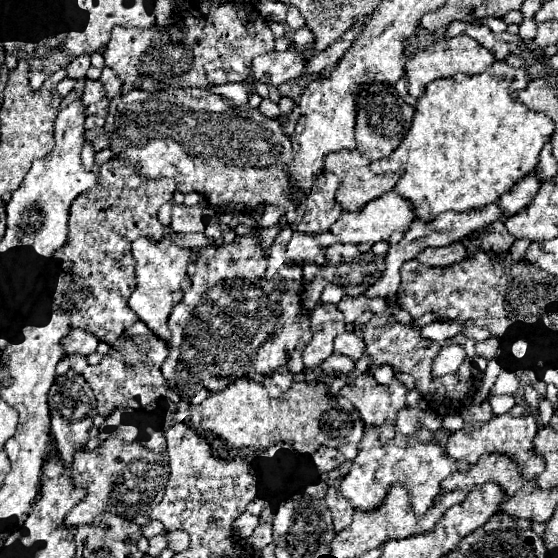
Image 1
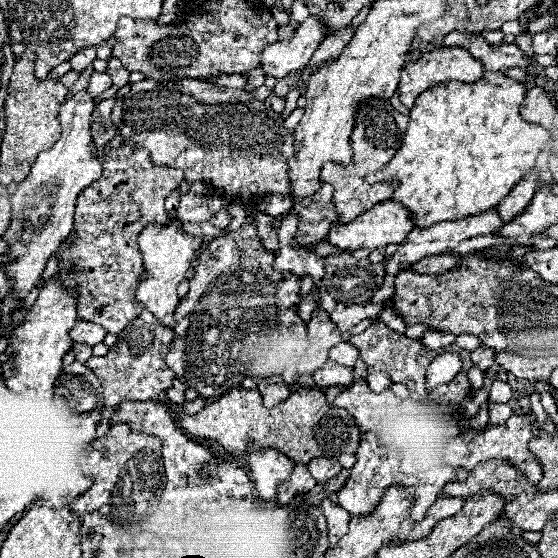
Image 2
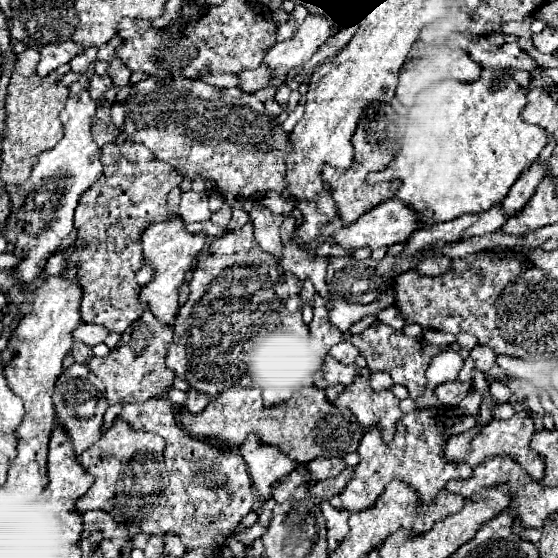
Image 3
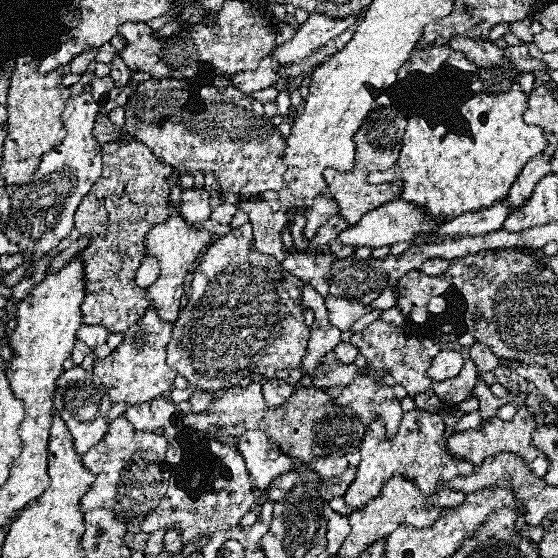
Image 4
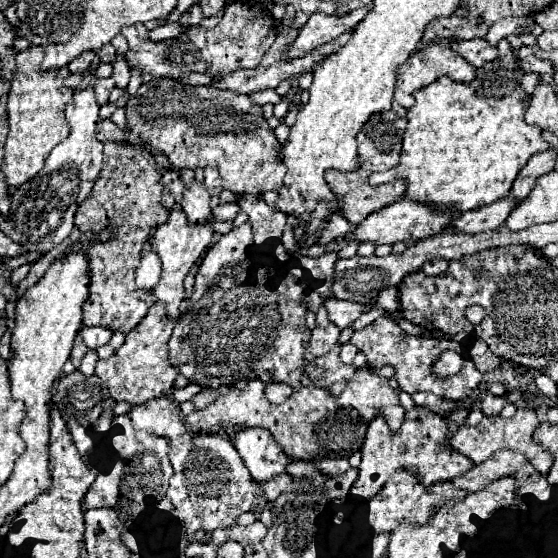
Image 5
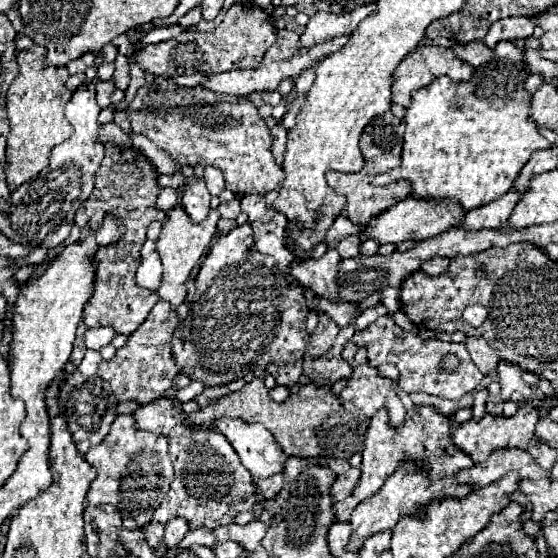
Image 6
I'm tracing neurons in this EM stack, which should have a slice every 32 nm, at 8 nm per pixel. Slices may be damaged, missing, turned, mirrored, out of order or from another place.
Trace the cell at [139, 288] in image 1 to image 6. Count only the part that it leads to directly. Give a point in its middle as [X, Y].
[183, 243]

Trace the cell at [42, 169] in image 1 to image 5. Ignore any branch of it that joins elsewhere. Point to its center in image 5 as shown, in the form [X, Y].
[42, 211]

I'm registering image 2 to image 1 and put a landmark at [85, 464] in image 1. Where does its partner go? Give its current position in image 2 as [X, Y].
[90, 454]

